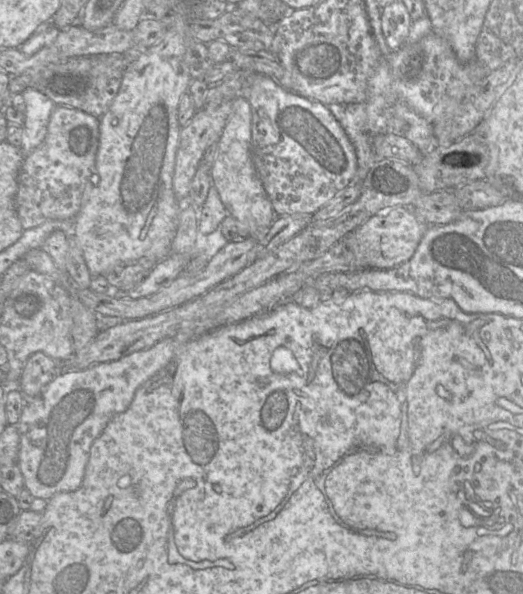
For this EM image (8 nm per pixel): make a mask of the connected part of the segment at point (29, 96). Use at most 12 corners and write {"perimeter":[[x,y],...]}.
{"perimeter":[[31,87],[23,91],[26,157],[45,139],[56,104]]}

